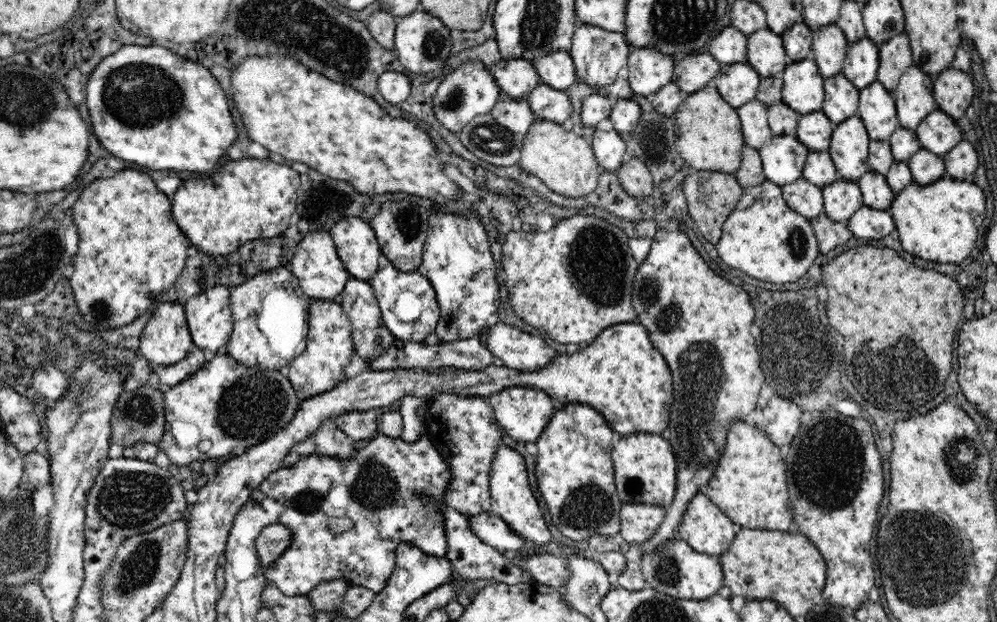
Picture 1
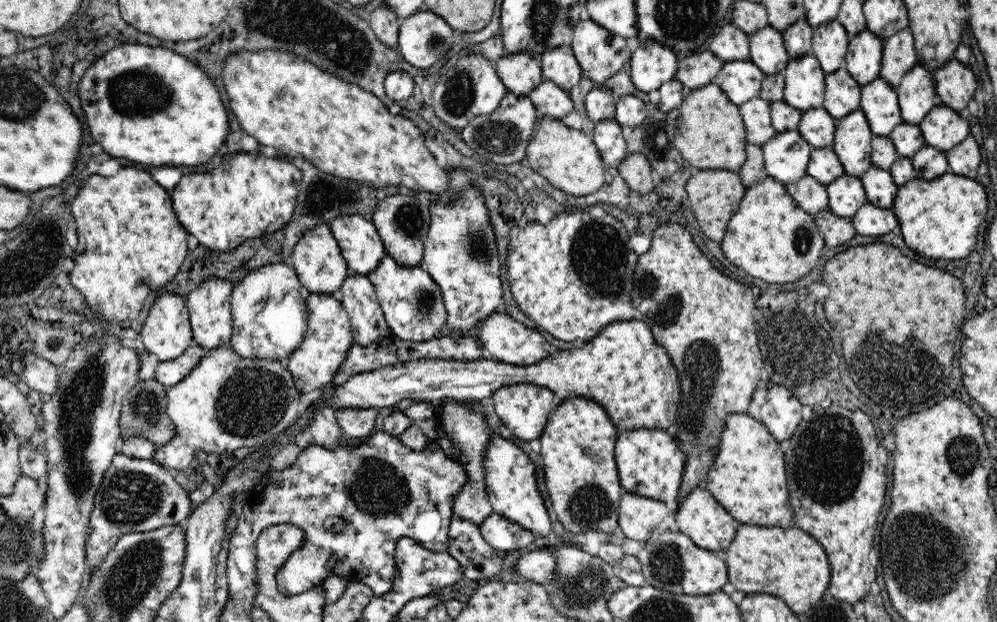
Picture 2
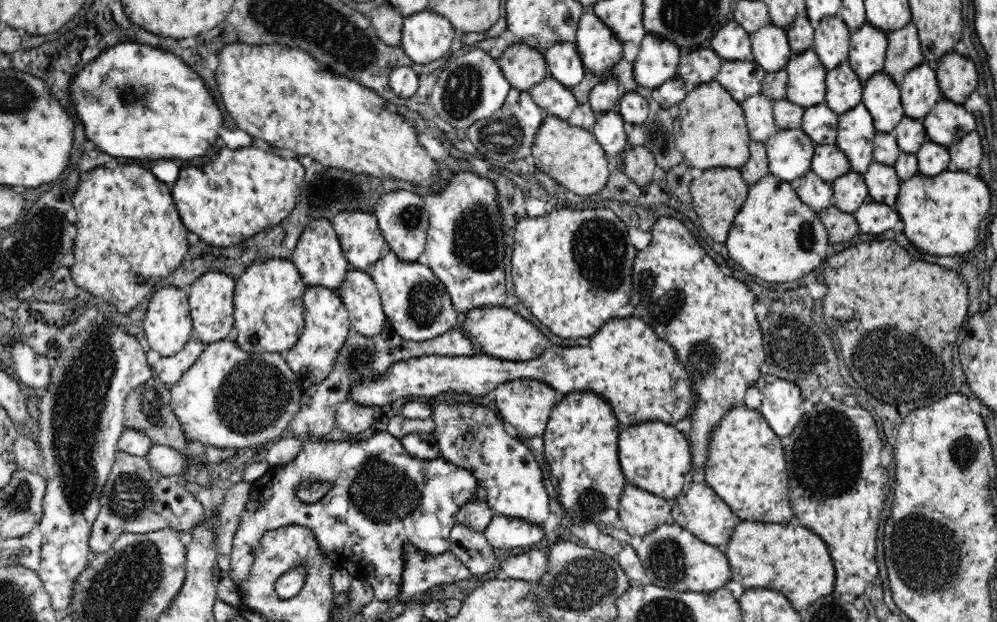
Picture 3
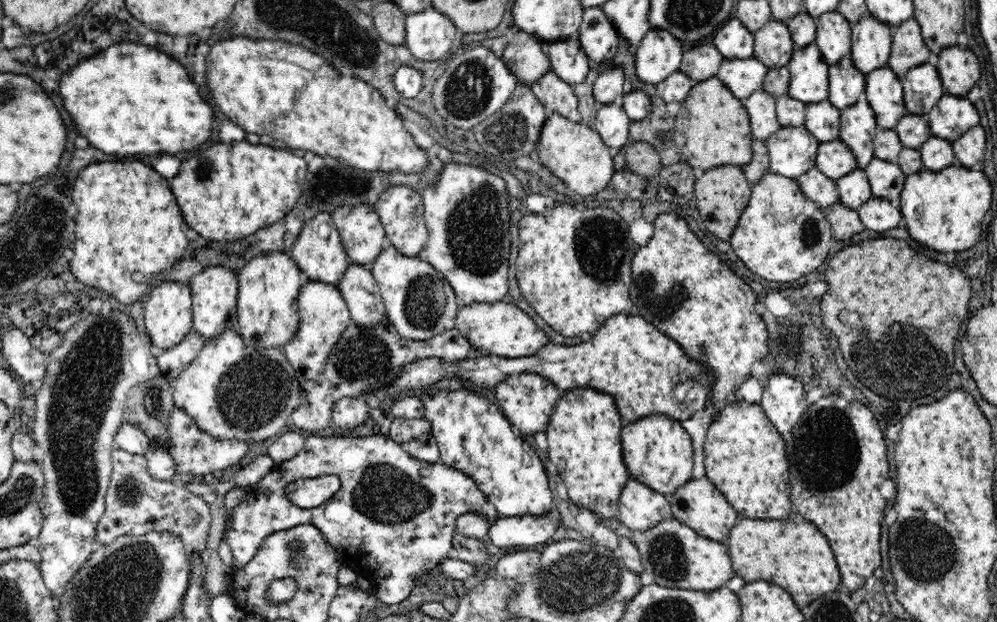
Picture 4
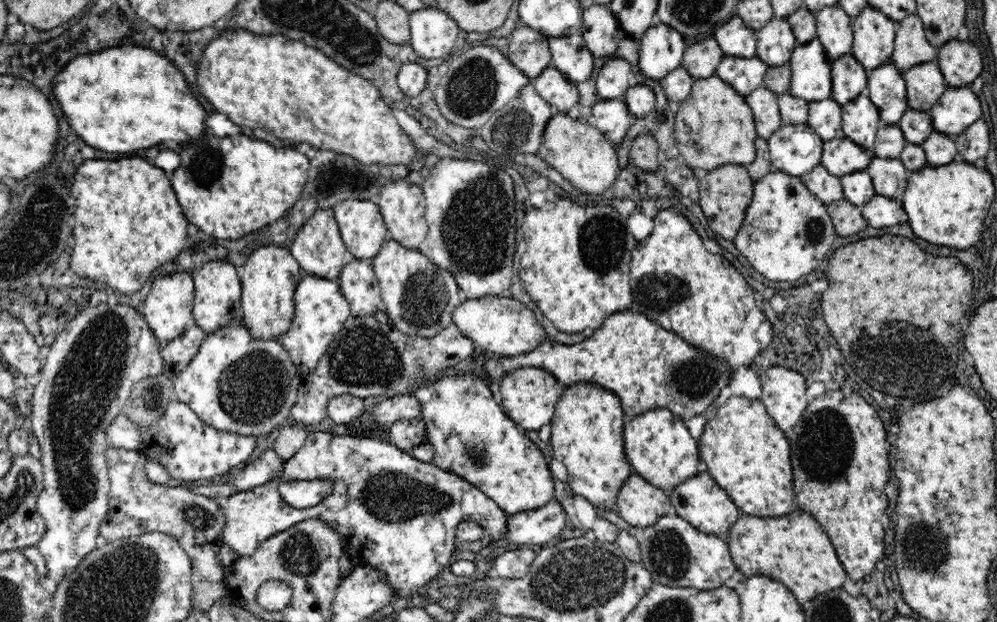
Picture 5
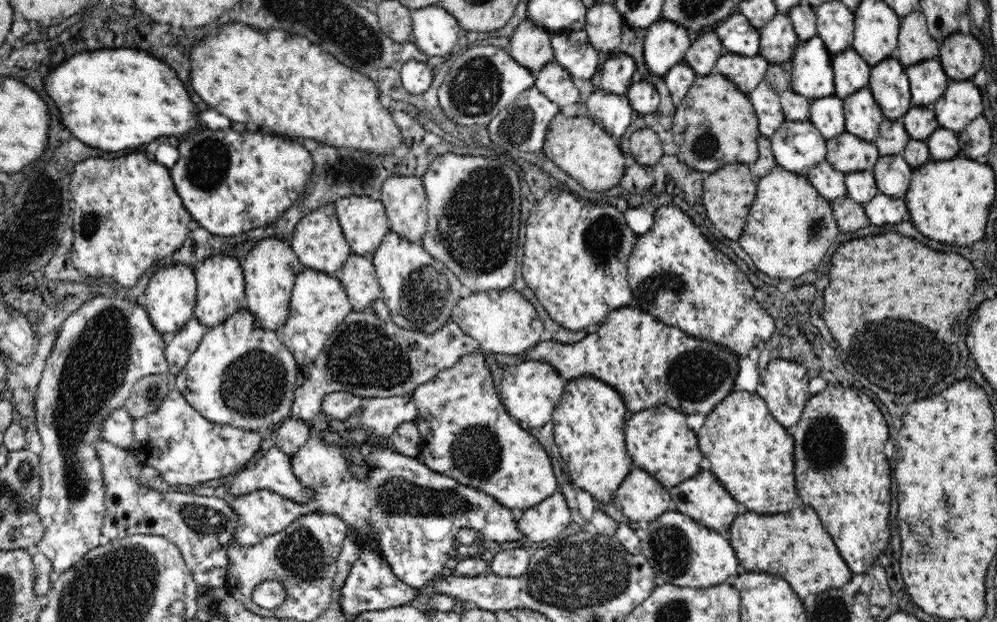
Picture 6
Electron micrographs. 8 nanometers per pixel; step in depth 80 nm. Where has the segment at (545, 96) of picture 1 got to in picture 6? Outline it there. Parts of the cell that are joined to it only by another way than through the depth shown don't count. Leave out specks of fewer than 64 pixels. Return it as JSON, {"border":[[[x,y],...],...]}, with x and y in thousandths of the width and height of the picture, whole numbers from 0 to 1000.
{"border":[[[550,101],[535,121],[537,140],[552,162],[558,166],[560,174],[579,167],[580,141],[576,137],[572,117],[560,101]]]}

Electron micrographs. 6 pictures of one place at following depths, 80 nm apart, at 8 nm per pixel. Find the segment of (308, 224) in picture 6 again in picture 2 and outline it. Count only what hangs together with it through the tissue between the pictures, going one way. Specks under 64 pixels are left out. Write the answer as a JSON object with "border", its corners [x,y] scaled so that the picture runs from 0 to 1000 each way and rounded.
{"border":[[[321,360],[315,370],[310,370],[294,399],[293,428],[303,455],[305,466],[310,473],[329,473],[337,476],[345,457],[351,434],[341,397],[330,363]]]}

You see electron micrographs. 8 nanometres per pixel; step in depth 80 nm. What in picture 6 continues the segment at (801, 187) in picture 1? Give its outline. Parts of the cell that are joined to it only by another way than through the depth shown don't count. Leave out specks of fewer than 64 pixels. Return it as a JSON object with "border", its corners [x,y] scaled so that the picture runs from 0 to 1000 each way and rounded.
{"border":[[[826,256],[812,272],[812,277],[808,281],[808,288],[810,288],[814,302],[822,310],[822,315],[836,323],[837,320],[850,315],[849,294],[847,294],[849,281],[849,278],[837,272]]]}

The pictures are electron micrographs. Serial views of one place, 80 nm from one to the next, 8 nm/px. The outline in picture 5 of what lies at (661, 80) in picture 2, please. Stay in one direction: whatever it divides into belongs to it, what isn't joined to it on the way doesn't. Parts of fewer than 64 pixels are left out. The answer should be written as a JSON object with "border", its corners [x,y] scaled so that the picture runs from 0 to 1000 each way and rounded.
{"border":[[[657,35],[641,66],[640,106],[642,117],[661,130],[683,106],[689,74],[682,50]]]}

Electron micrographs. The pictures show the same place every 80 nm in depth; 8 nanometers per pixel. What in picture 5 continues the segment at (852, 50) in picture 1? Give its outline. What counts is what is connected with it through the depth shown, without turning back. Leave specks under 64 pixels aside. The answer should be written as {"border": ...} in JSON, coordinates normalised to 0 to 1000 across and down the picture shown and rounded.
{"border":[[[873,8],[855,29],[855,88],[871,116],[893,100],[900,42],[899,34]]]}

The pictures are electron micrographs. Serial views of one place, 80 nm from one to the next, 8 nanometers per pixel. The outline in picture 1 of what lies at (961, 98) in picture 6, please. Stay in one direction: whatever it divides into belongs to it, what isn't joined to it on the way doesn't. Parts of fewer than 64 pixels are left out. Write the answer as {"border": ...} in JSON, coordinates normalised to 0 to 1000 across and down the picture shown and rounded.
{"border":[[[943,177],[930,183],[917,212],[921,220],[923,238],[944,251],[965,227],[965,209],[959,195]]]}

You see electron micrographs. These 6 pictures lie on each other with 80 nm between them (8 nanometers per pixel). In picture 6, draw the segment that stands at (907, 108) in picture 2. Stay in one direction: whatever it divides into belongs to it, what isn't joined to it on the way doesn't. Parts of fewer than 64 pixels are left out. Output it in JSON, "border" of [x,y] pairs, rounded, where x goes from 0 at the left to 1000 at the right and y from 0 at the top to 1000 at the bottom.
{"border":[[[941,93],[923,98],[912,106],[908,117],[913,133],[914,164],[917,170],[935,174],[953,133]]]}

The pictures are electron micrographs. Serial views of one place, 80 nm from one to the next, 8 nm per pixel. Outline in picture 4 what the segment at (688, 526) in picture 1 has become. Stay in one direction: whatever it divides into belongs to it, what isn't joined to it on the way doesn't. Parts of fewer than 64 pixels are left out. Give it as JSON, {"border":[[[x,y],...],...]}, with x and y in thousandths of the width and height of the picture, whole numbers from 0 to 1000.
{"border":[[[710,767],[703,770],[692,770],[686,781],[683,781],[675,796],[669,796],[669,802],[673,810],[674,830],[676,834],[691,846],[706,865],[714,870],[729,875],[732,854],[738,846],[740,825],[735,814],[728,805],[728,799],[712,775]]]}

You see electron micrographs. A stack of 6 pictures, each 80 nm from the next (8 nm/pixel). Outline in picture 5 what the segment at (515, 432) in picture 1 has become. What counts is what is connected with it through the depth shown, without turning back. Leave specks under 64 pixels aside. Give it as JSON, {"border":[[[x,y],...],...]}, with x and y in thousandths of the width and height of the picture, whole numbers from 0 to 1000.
{"border":[[[525,592],[515,600],[510,600],[502,614],[501,630],[503,633],[503,654],[507,664],[514,674],[525,695],[532,691],[541,691],[546,683],[551,685],[558,659],[559,646],[568,624],[564,621],[554,601],[543,595],[542,592]]]}

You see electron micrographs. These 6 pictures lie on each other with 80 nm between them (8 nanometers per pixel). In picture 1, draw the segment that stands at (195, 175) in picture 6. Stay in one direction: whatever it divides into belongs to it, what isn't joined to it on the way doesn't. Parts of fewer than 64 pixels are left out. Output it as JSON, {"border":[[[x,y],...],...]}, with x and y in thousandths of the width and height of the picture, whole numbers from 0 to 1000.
{"border":[[[228,256],[213,286],[182,296],[172,318],[173,344],[192,394],[217,413],[239,404],[251,387],[283,378],[297,334],[301,286],[292,264],[277,260],[283,257]]]}

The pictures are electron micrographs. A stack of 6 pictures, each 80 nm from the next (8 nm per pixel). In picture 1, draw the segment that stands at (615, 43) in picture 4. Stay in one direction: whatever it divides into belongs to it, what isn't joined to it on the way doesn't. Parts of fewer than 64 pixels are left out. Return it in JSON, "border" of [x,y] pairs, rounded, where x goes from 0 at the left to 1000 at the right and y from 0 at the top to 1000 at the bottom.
{"border":[[[582,39],[577,48],[570,82],[578,108],[578,132],[598,143],[614,135],[619,127],[620,116],[629,106],[632,74],[628,69],[624,51],[614,51],[602,43]]]}

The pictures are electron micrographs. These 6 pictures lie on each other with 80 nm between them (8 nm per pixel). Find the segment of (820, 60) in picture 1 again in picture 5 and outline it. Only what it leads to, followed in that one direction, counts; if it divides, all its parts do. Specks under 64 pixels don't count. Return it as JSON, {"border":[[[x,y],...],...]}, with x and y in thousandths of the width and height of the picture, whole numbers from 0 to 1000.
{"border":[[[843,8],[825,13],[817,26],[819,32],[819,63],[826,76],[830,98],[856,84],[855,29]]]}

